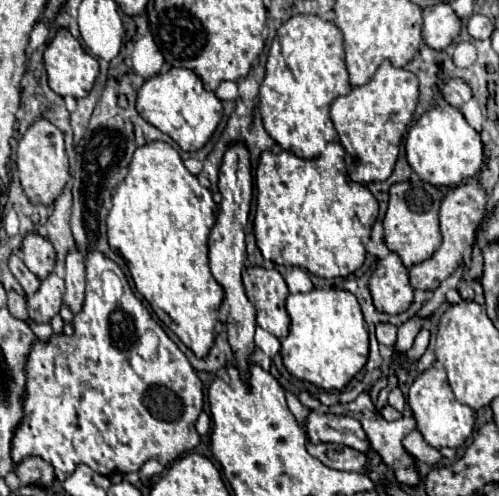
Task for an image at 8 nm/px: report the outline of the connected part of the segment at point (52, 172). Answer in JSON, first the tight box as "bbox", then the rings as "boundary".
{"bbox":[16,115,70,205],"boundary":[[[40,115],[30,127],[28,131],[22,135],[20,143],[18,143],[18,151],[16,151],[18,159],[18,175],[20,175],[20,183],[24,187],[24,193],[28,195],[28,199],[32,203],[40,203],[40,205],[50,205],[58,193],[62,191],[62,187],[66,185],[70,173],[68,173],[68,157],[64,151],[64,135],[62,131],[50,123],[44,115]]]}

